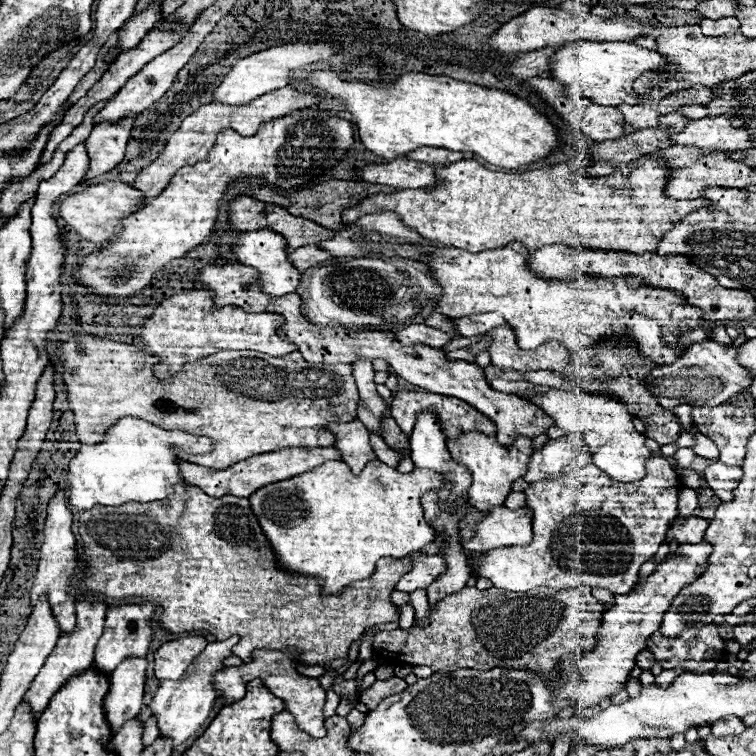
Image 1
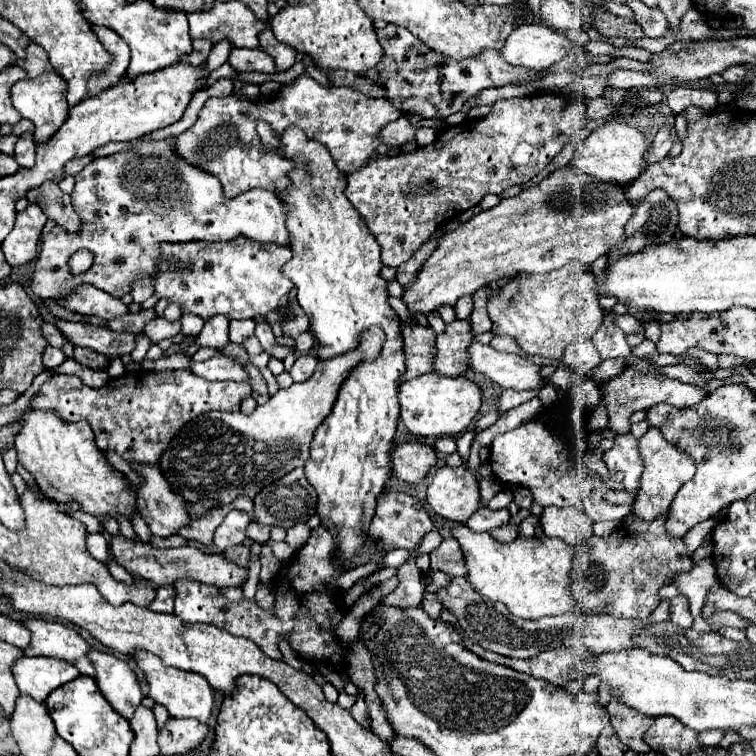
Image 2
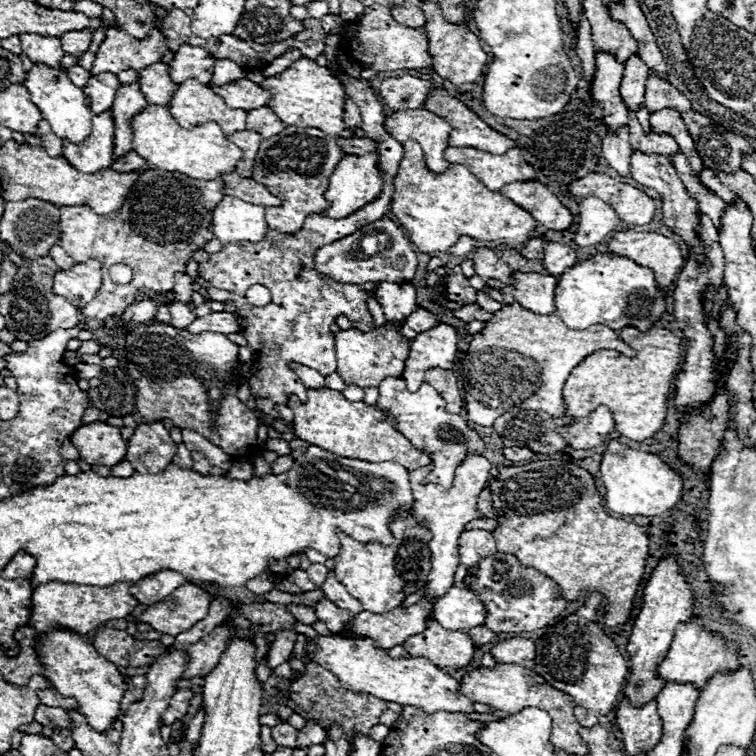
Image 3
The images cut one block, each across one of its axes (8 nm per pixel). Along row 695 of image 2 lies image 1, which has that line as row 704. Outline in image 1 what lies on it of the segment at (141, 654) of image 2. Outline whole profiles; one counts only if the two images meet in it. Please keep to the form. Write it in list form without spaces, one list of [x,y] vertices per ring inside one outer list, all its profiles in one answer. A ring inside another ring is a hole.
[[[232,636],[228,640],[210,642],[200,652],[200,656],[194,658],[194,662],[188,666],[188,670],[184,672],[182,678],[178,678],[178,680],[162,680],[160,682],[156,694],[154,694],[154,698],[150,702],[150,710],[152,710],[152,716],[156,718],[160,736],[172,740],[174,746],[180,746],[182,742],[186,742],[206,722],[206,718],[208,718],[208,714],[210,714],[210,710],[214,706],[214,700],[216,700],[216,690],[214,690],[214,684],[212,684],[212,674],[216,670],[224,668],[222,660],[232,654],[232,646],[236,642],[238,642],[238,636]]]

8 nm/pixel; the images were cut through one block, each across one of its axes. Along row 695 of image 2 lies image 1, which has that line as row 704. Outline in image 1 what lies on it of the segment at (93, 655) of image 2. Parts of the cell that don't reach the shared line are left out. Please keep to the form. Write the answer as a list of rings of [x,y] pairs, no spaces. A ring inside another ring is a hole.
[[[146,658],[124,660],[110,676],[110,690],[104,696],[104,714],[110,732],[118,732],[126,720],[138,716],[142,708],[146,680]]]

